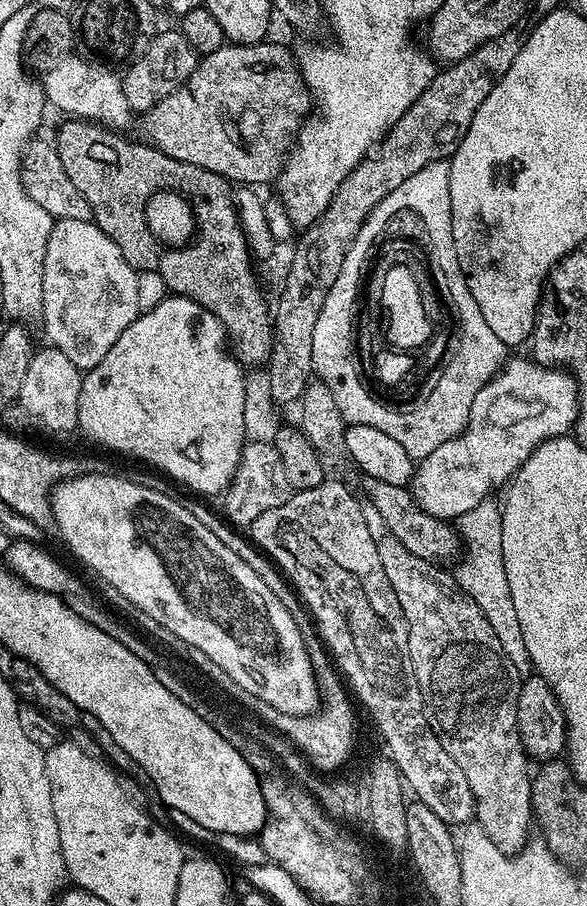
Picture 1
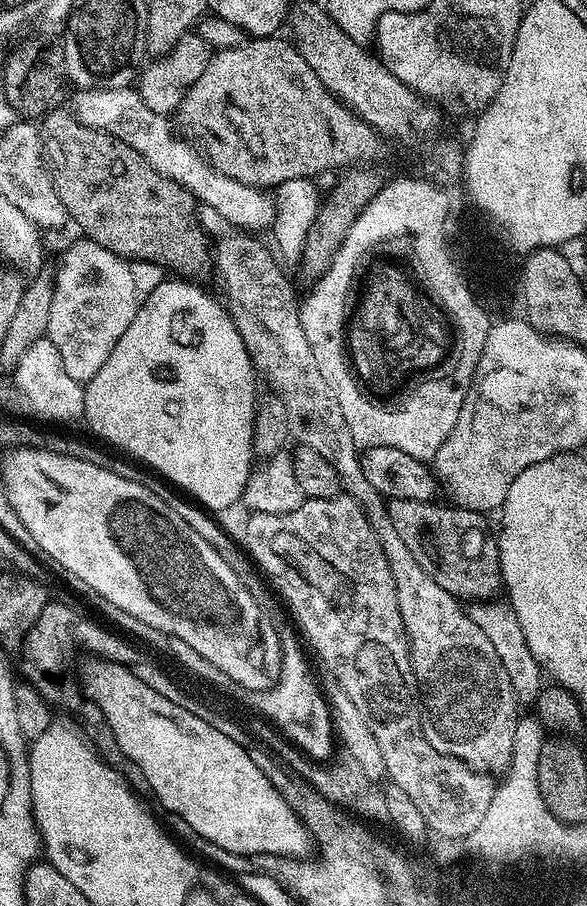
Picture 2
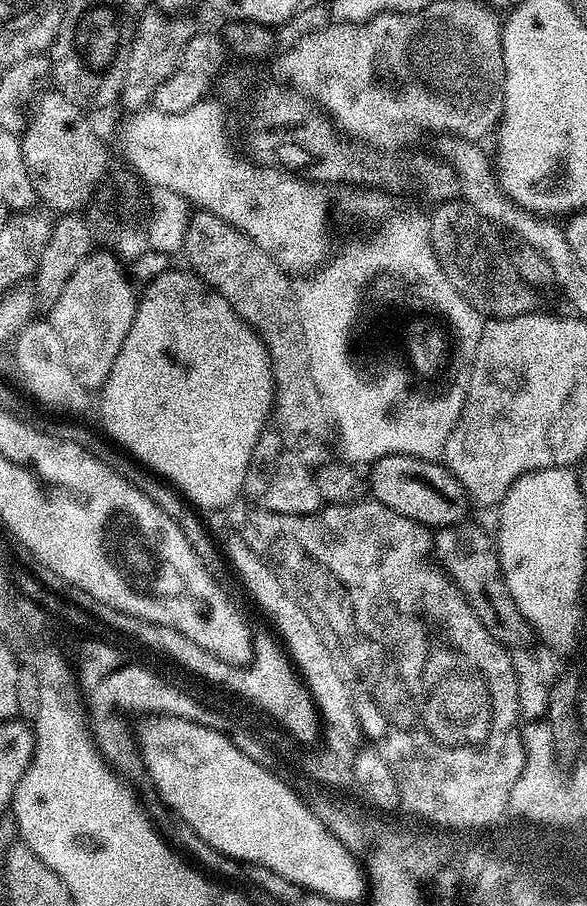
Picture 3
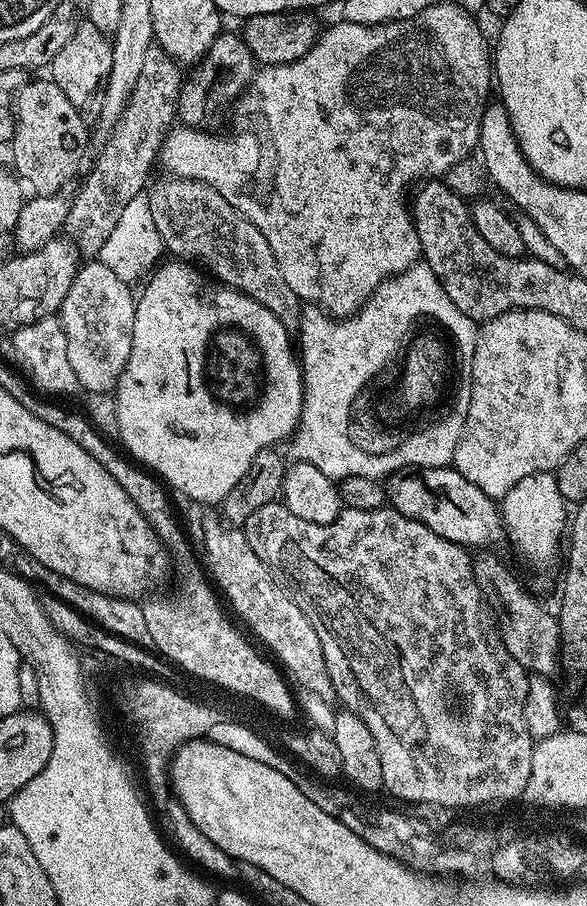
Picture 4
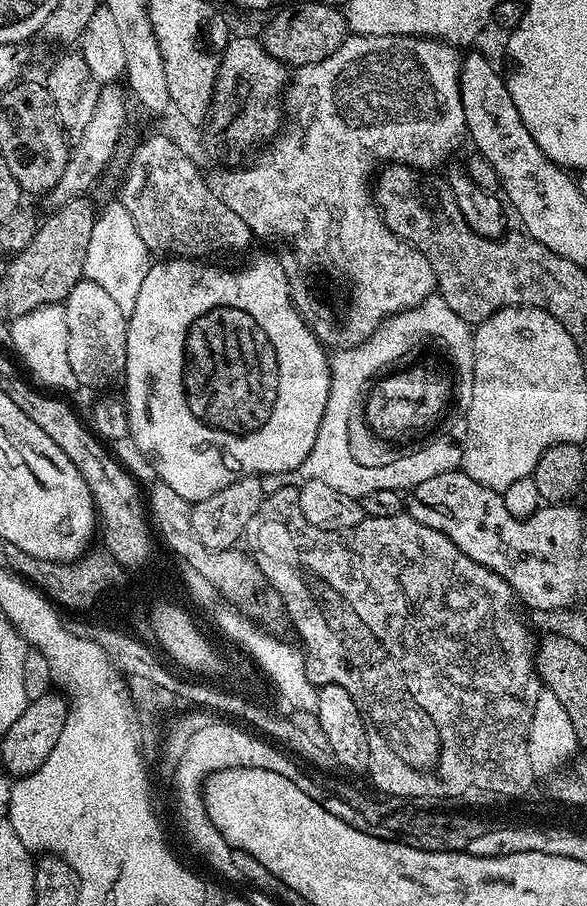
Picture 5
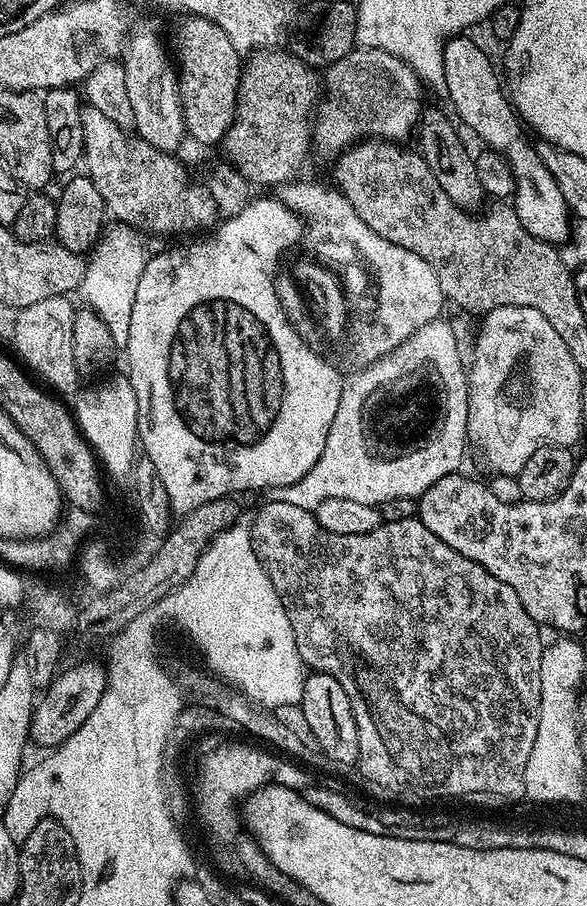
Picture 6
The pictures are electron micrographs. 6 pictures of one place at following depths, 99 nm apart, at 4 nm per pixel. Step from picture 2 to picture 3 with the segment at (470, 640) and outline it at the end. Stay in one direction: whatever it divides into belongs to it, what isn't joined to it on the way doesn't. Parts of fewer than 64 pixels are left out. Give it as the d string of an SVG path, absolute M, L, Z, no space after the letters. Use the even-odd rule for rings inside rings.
M203 210L197 211L189 222L188 236L182 252L184 256L188 255L187 267L214 291L222 294L222 298L226 298L226 302L234 306L236 313L251 324L259 334L261 342L268 347L272 377L276 383L275 415L277 417L280 415L281 422L292 432L309 432L312 436L322 435L327 428L330 428L330 413L327 404L324 403L323 394L318 390L310 374L310 354L306 350L306 334L302 334L300 311L296 305L296 293L289 273L279 268L274 258L270 258L270 254L266 254L266 250L262 250L262 246L258 246L258 242L251 240L242 230L230 226L230 222L218 218L214 213ZM433 647L428 654L428 661L424 667L424 686L426 695L422 701L422 715L426 730L438 744L447 744L450 748L461 746L480 746L488 739L488 731L492 725L492 703L488 697L488 687L483 676L476 671L476 667L455 647Z

